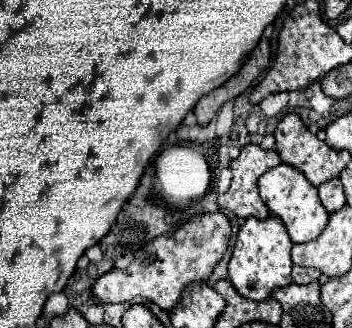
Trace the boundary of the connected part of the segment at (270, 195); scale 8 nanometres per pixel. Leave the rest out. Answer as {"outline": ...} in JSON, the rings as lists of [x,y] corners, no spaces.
{"outline":[[[280,163],[280,165],[268,169],[264,175],[260,175],[258,185],[260,185],[262,201],[266,203],[266,207],[270,209],[272,215],[282,219],[282,223],[294,243],[304,243],[304,241],[308,243],[308,241],[316,239],[320,235],[320,231],[326,227],[328,211],[322,207],[316,187],[310,185],[308,179],[302,173],[298,173],[294,167]]]}

